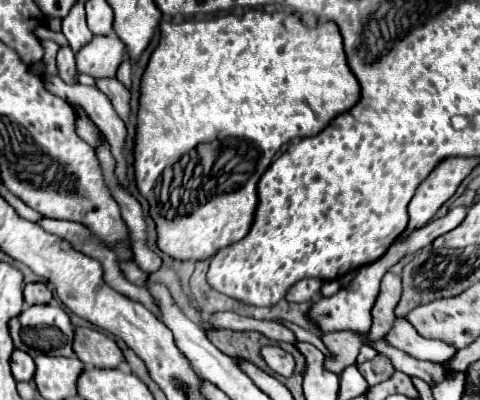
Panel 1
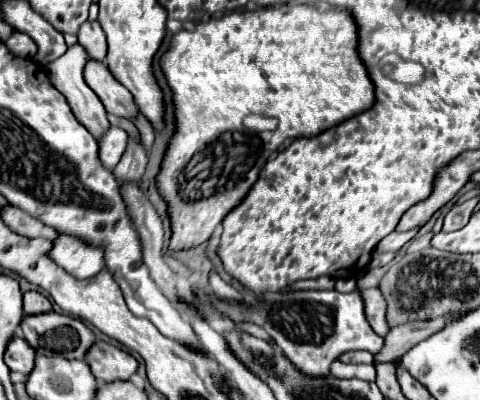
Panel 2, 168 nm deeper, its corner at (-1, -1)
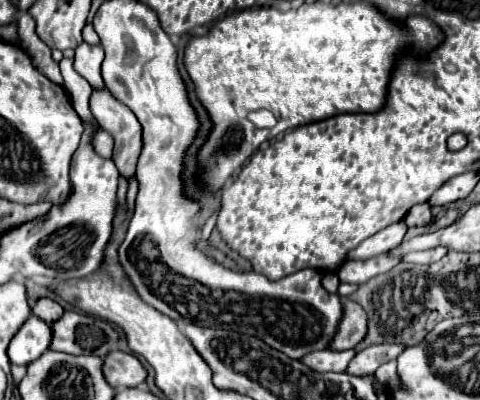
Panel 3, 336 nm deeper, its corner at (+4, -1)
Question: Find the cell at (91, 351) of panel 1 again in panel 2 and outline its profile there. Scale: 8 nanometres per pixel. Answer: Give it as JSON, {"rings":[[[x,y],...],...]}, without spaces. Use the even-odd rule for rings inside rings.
{"rings":[[[97,342],[91,348],[91,352],[87,352],[85,360],[89,362],[99,382],[129,380],[137,372],[137,366],[139,366],[139,362],[129,352],[107,342]]]}

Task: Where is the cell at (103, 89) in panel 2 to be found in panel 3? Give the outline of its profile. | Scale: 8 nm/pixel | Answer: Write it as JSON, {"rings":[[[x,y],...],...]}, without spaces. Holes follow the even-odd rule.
{"rings":[[[108,88],[92,90],[90,112],[102,128],[114,136],[116,146],[112,160],[116,162],[120,174],[130,178],[136,170],[142,148],[142,128],[138,118],[120,100],[116,100]]]}

